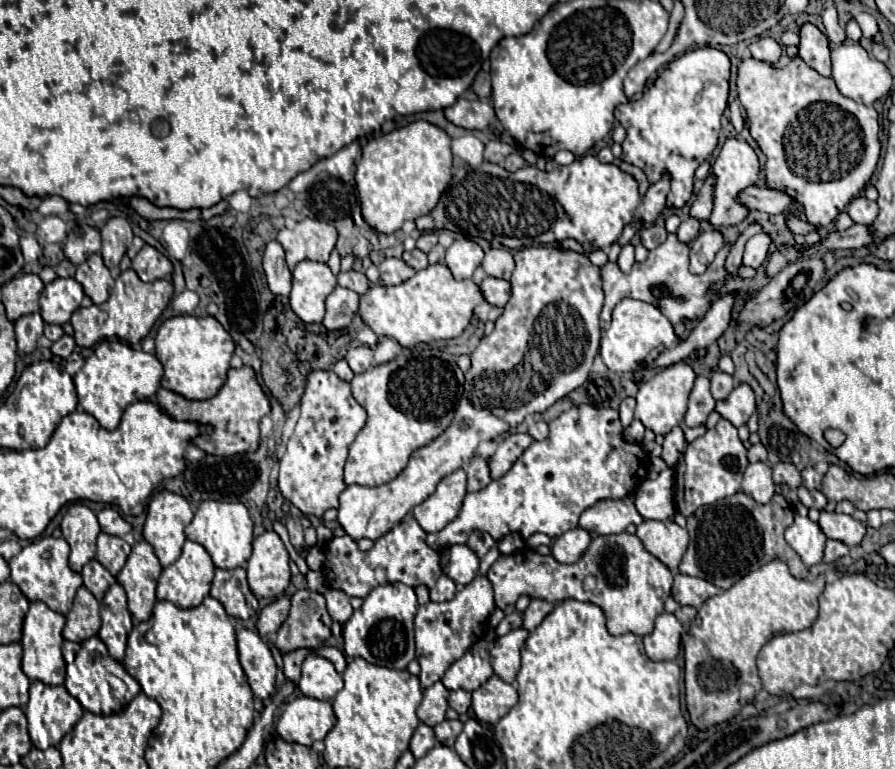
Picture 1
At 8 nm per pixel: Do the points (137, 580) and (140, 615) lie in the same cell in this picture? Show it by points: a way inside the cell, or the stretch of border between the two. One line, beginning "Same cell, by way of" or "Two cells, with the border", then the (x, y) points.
Same cell, by way of (139, 611)

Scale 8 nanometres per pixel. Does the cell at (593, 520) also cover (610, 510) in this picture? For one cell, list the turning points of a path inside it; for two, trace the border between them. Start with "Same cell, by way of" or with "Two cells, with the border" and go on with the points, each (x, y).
Same cell, by way of (601, 515)

